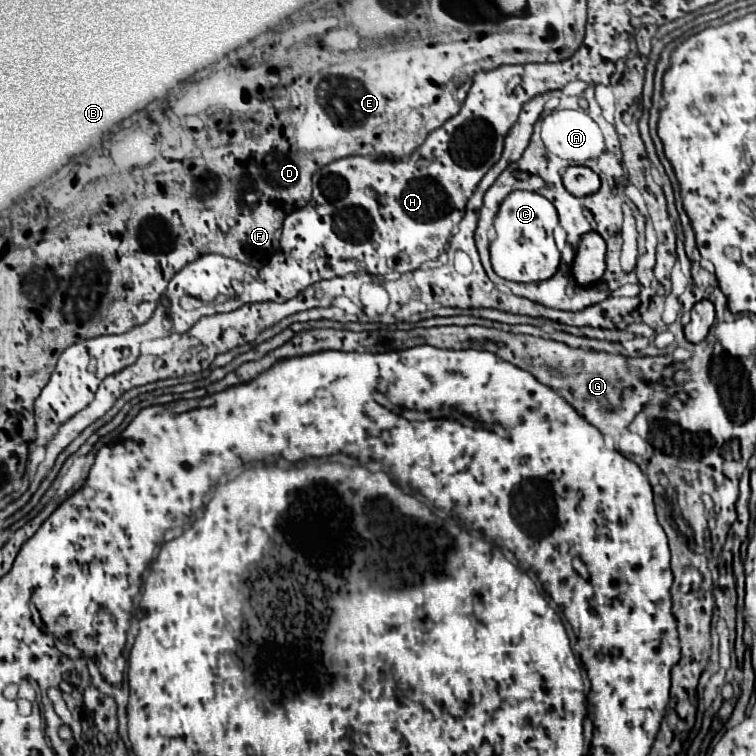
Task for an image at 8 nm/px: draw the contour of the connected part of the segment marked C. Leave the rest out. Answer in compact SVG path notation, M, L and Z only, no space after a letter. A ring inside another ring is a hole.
M516 190L502 202L496 218L494 228L496 232L506 232L508 236L496 236L496 240L490 244L490 258L496 274L500 274L506 280L514 282L540 282L554 276L560 264L560 250L554 242L554 228L558 226L558 214L550 200L536 192L528 190ZM502 240L510 244L502 244Z

